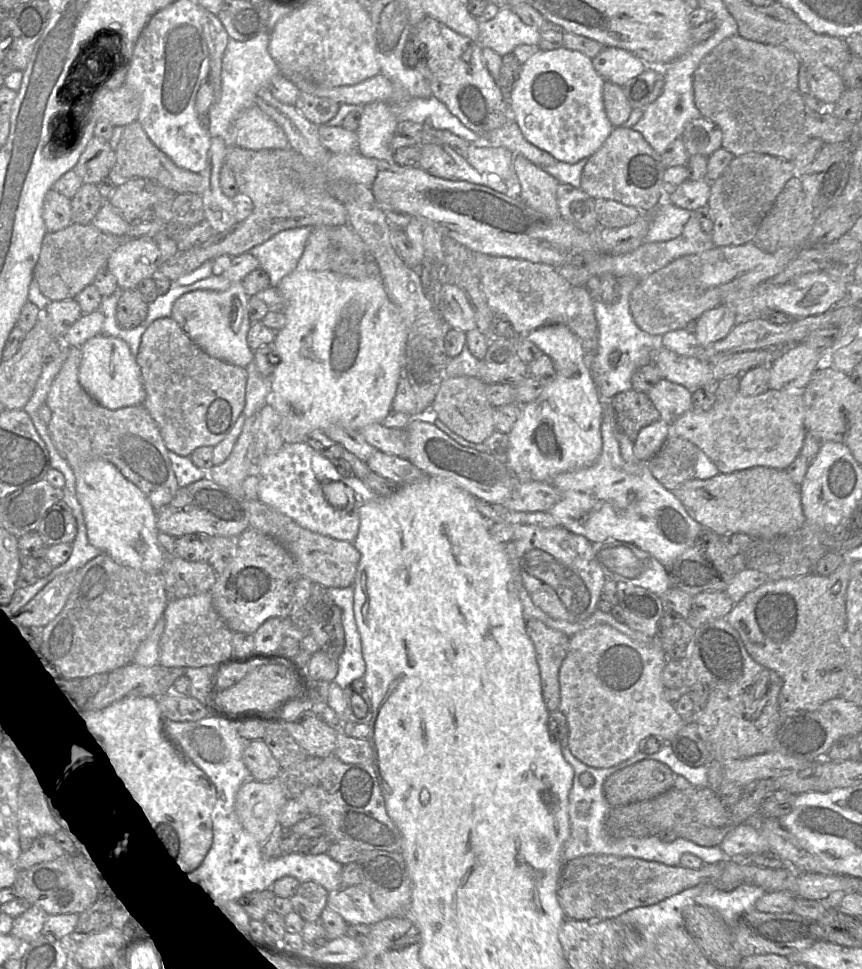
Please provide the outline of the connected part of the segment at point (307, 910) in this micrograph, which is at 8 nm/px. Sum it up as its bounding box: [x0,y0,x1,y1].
[290,881,328,922]

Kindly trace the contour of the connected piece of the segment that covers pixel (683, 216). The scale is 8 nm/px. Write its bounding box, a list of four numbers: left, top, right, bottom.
[644,193,691,242]

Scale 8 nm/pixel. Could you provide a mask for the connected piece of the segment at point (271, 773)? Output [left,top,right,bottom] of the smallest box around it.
[243,740,281,781]

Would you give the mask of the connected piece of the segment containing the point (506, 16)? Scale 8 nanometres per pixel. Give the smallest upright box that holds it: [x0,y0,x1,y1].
[478,7,540,56]

